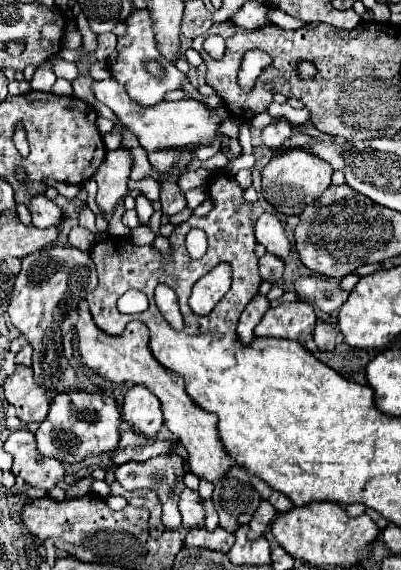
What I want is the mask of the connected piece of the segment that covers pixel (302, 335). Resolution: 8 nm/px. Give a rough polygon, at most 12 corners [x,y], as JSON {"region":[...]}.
{"region":[[308,302],[268,308],[254,334],[286,338],[316,352],[316,324]]}

